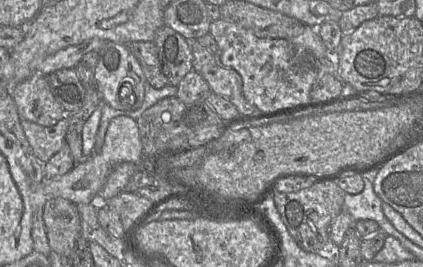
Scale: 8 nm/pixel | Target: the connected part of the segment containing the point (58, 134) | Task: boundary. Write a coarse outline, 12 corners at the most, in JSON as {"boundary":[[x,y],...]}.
{"boundary":[[67,115],[49,127],[22,118],[33,154],[47,163],[66,143]]}

